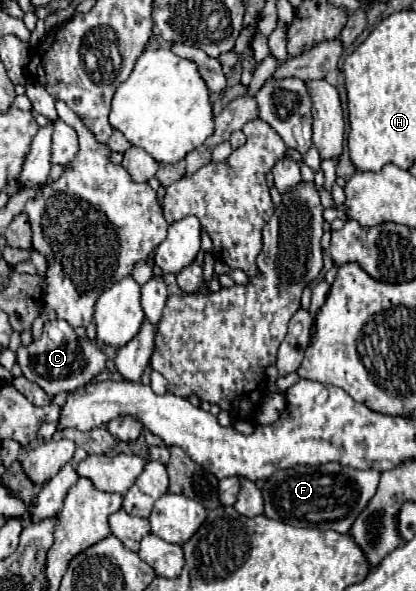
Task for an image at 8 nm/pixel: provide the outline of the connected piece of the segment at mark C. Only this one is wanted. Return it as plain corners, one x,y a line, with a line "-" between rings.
47,321
39,341
33,341
29,347
19,347
17,363
21,365
23,375
37,383
47,395
57,395
61,391
75,391
89,383
97,373
105,369
105,355
95,341
79,339
71,325
65,321

